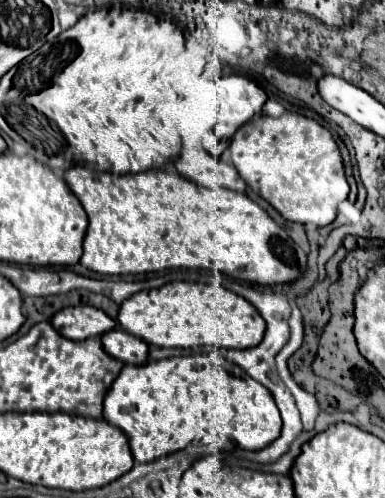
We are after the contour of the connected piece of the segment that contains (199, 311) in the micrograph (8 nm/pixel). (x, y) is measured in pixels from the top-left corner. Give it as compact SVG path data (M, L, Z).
M173 281L161 289L141 291L121 305L117 321L121 327L157 347L189 349L195 345L213 345L225 349L257 347L265 333L265 321L243 297L221 285Z

